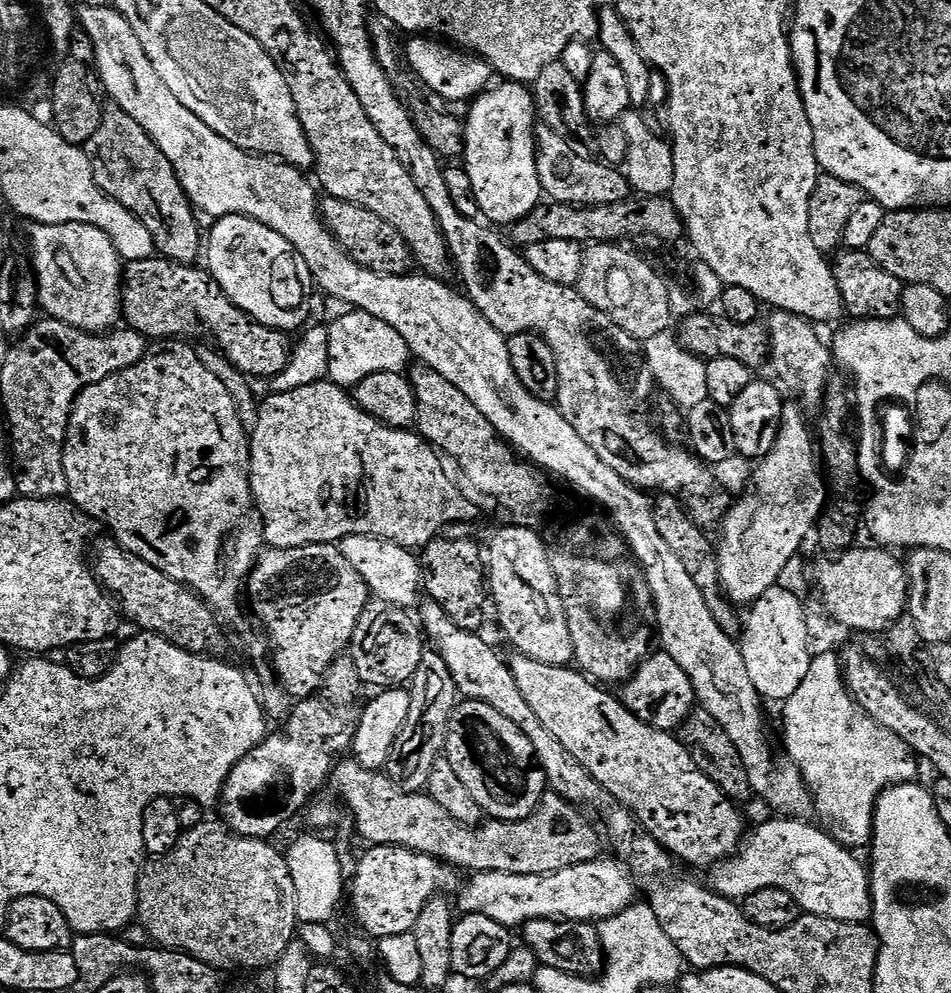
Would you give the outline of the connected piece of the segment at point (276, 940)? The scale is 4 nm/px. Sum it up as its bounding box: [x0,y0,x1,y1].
[136,822,297,974]

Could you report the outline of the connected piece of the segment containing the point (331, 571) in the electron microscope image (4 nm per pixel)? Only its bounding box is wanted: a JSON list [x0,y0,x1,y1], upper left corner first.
[246,544,370,701]

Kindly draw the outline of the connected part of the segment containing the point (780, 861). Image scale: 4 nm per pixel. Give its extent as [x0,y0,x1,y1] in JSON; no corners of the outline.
[714,818,872,924]

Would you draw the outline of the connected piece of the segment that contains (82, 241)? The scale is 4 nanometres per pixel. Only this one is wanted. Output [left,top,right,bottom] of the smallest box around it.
[30,224,122,334]

